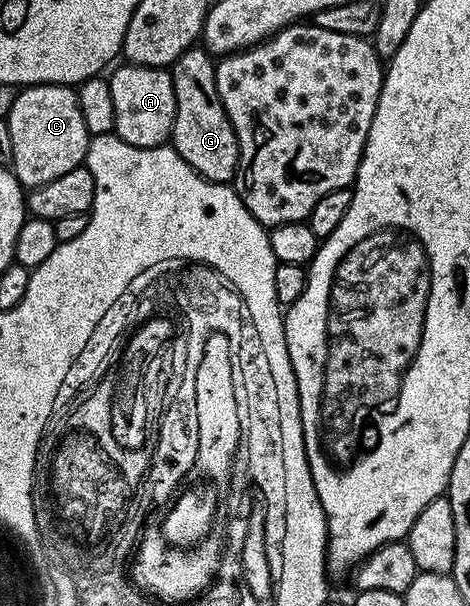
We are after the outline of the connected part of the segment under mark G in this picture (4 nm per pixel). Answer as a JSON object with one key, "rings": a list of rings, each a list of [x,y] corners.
{"rings":[[[192,48],[185,51],[169,67],[175,97],[175,119],[169,139],[176,152],[205,180],[230,183],[239,168],[239,145],[233,124],[217,96],[216,59],[206,49]]]}

